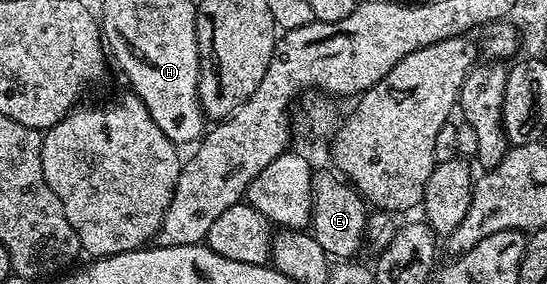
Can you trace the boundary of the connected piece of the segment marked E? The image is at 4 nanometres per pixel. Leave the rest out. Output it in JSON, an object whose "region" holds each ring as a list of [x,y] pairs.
{"region":[[[316,172],[311,179],[311,224],[310,232],[321,243],[331,259],[351,259],[359,248],[364,248],[367,235],[369,205],[354,185],[342,176]]]}

